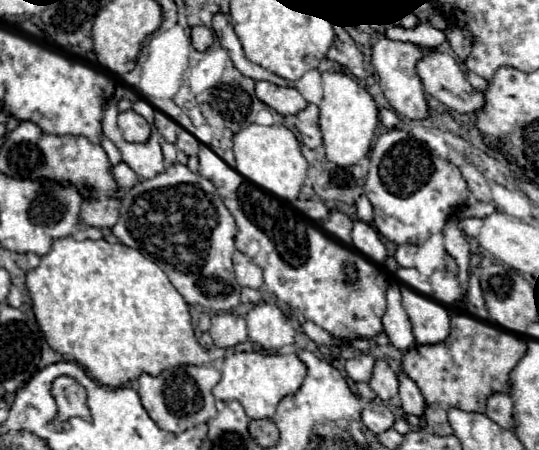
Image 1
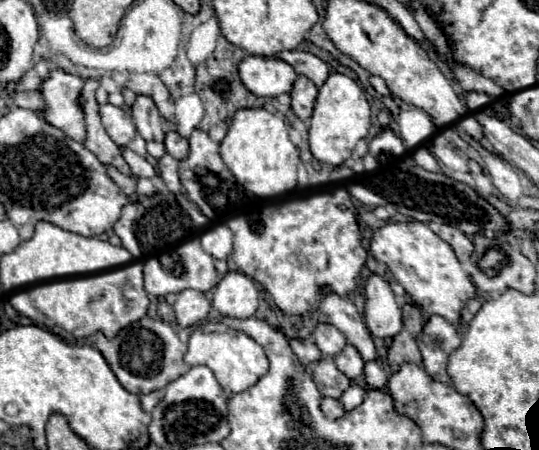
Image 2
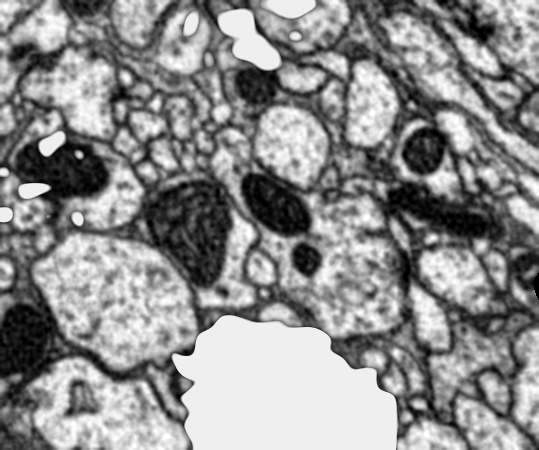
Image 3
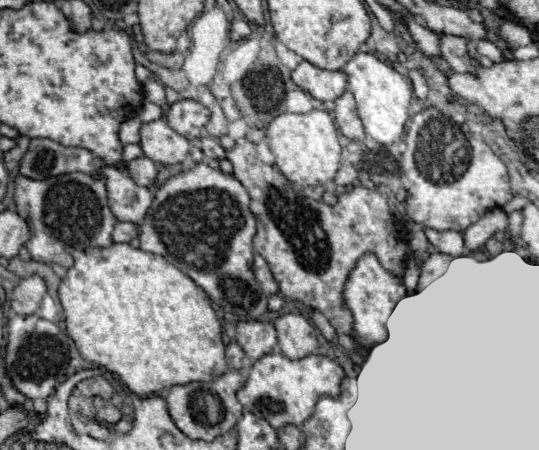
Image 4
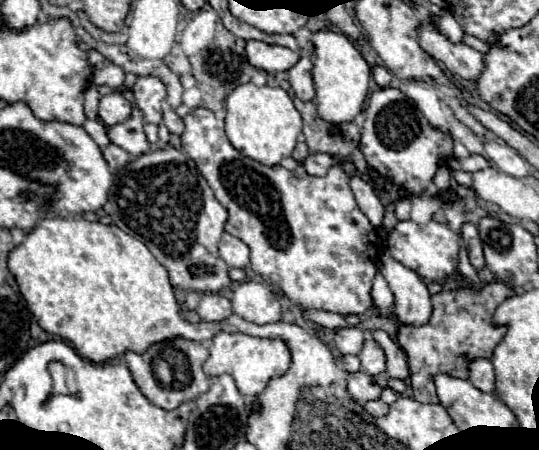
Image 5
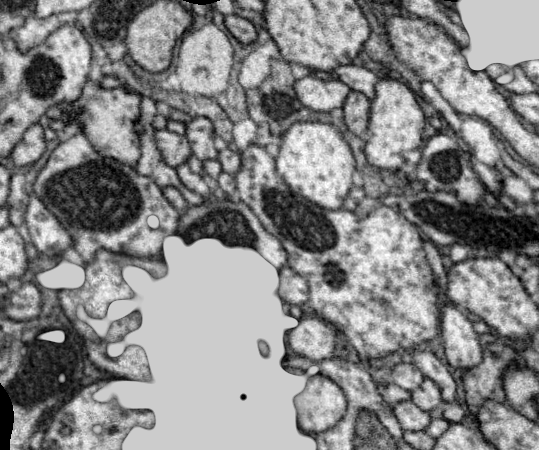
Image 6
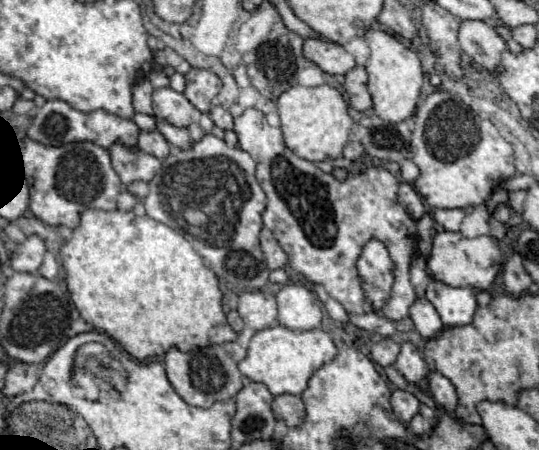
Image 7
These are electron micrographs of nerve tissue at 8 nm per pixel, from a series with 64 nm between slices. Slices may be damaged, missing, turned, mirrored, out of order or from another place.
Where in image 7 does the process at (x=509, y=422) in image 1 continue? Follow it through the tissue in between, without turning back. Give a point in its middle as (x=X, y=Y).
(x=534, y=402)

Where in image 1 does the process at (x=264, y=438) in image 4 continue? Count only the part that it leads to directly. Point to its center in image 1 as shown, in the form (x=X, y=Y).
(x=228, y=448)

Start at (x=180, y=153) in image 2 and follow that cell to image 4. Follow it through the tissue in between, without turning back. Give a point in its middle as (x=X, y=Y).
(x=211, y=147)

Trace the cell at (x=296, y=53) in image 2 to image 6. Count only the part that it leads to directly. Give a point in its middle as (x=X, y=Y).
(x=359, y=79)

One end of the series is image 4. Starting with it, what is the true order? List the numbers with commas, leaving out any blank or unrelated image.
4, 7, 1, 5, 3, 6, 2

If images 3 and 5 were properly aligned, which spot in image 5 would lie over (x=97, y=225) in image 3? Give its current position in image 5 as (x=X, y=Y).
(x=69, y=213)

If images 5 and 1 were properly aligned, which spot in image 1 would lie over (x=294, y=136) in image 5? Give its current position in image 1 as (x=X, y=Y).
(x=298, y=183)

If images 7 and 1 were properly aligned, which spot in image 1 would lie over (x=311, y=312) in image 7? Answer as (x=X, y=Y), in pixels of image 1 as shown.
(x=284, y=330)

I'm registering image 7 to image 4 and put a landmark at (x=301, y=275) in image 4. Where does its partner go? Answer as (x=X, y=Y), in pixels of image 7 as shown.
(x=307, y=246)

